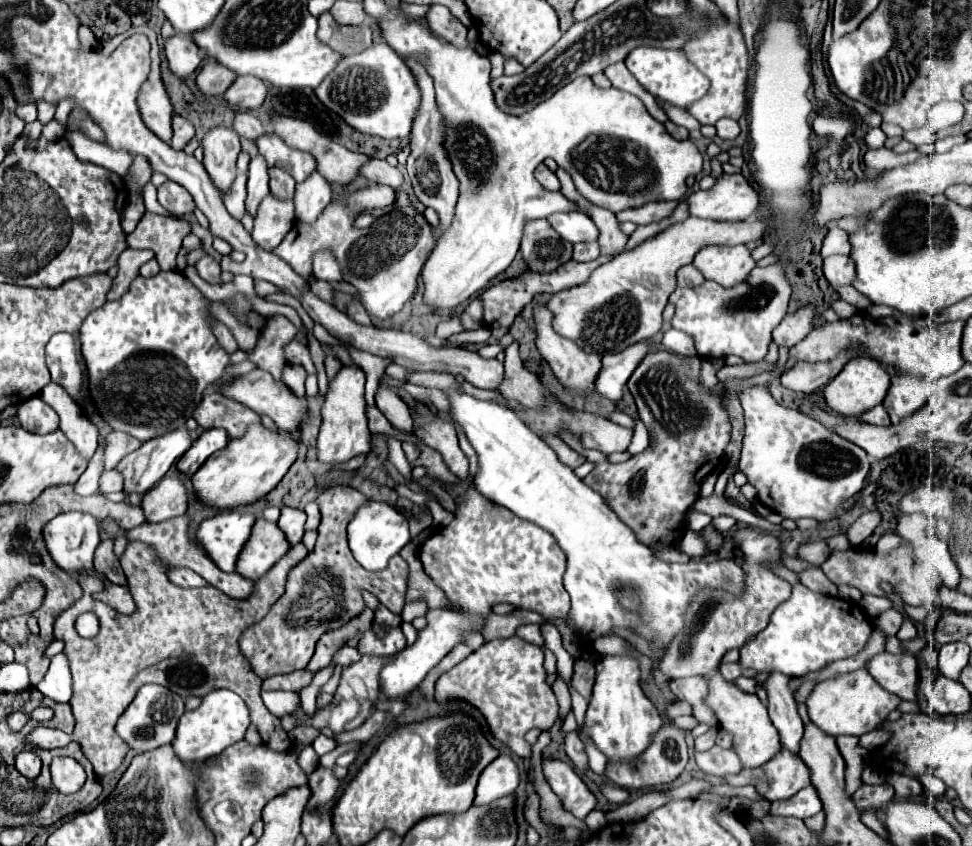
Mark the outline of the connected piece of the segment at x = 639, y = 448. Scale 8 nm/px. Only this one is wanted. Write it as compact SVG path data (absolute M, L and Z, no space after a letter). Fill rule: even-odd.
M636 420L636 428L634 428L634 438L632 438L632 444L628 446L628 452L630 454L638 454L644 451L650 445L650 435L646 426Z

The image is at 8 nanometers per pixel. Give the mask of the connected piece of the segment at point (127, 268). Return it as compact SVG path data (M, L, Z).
M130 248L124 250L118 256L118 276L116 276L114 284L112 284L112 290L110 290L108 300L120 298L128 290L130 282L138 276L140 266L146 264L148 260L152 260L152 258L154 258L154 252L152 250L130 250Z

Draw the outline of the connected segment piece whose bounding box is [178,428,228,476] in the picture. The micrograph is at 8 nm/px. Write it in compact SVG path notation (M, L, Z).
M222 428L204 430L200 438L192 444L192 448L178 460L178 470L184 474L196 474L198 468L218 450L228 444L228 434Z

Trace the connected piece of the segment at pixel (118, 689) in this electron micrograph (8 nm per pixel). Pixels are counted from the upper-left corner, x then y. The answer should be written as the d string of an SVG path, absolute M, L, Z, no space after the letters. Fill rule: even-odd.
M130 542L120 558L120 564L124 566L124 574L127 582L130 582L130 592L136 600L138 610L132 616L122 616L110 606L94 600L92 596L84 596L56 618L54 636L56 640L64 640L64 652L70 660L70 672L74 676L74 694L70 706L76 718L76 728L72 738L80 742L98 776L110 774L122 764L128 746L120 740L114 726L128 704L134 700L138 688L150 682L160 684L182 698L202 698L204 694L218 688L228 688L248 704L250 720L258 728L268 748L272 748L274 752L286 752L292 746L280 720L272 716L264 706L260 698L262 678L254 674L248 658L238 646L238 638L244 628L268 614L270 606L284 594L288 572L296 564L300 564L306 554L308 552L304 544L292 546L278 560L278 564L274 564L272 570L268 570L260 578L256 596L244 602L224 596L224 592L214 586L172 586L164 578L164 564L160 564L152 556L152 550L146 544ZM86 610L96 612L96 616L100 618L100 632L96 638L90 640L80 638L72 630L74 620ZM92 658L94 662L90 662L88 668L88 660Z

